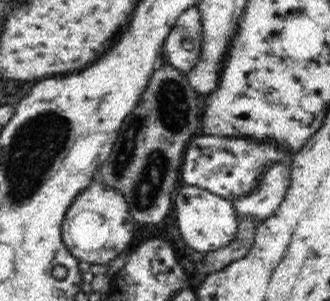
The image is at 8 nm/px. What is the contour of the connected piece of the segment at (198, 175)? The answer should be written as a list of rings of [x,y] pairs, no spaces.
[[[200,134],[192,136],[183,153],[179,173],[181,184],[196,186],[223,198],[232,198],[251,190],[259,180],[261,167],[268,162],[290,161],[284,149],[277,149],[271,143],[254,143],[249,139],[218,137]]]

